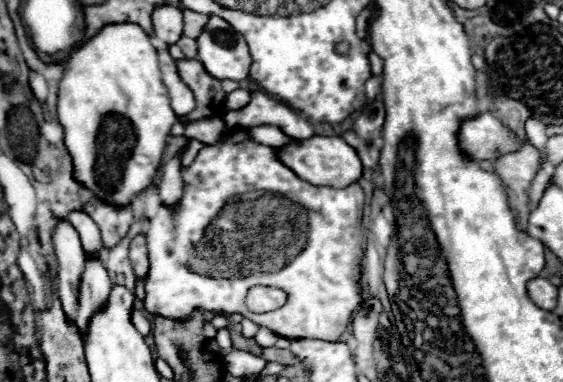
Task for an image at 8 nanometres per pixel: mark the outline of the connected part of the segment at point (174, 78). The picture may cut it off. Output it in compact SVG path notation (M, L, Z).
M160 52L160 68L162 68L162 80L170 92L170 102L172 102L172 110L176 112L178 120L182 124L188 124L184 120L184 116L188 116L188 112L192 112L194 104L194 96L192 90L180 80L178 70L176 70L176 62L168 52Z

